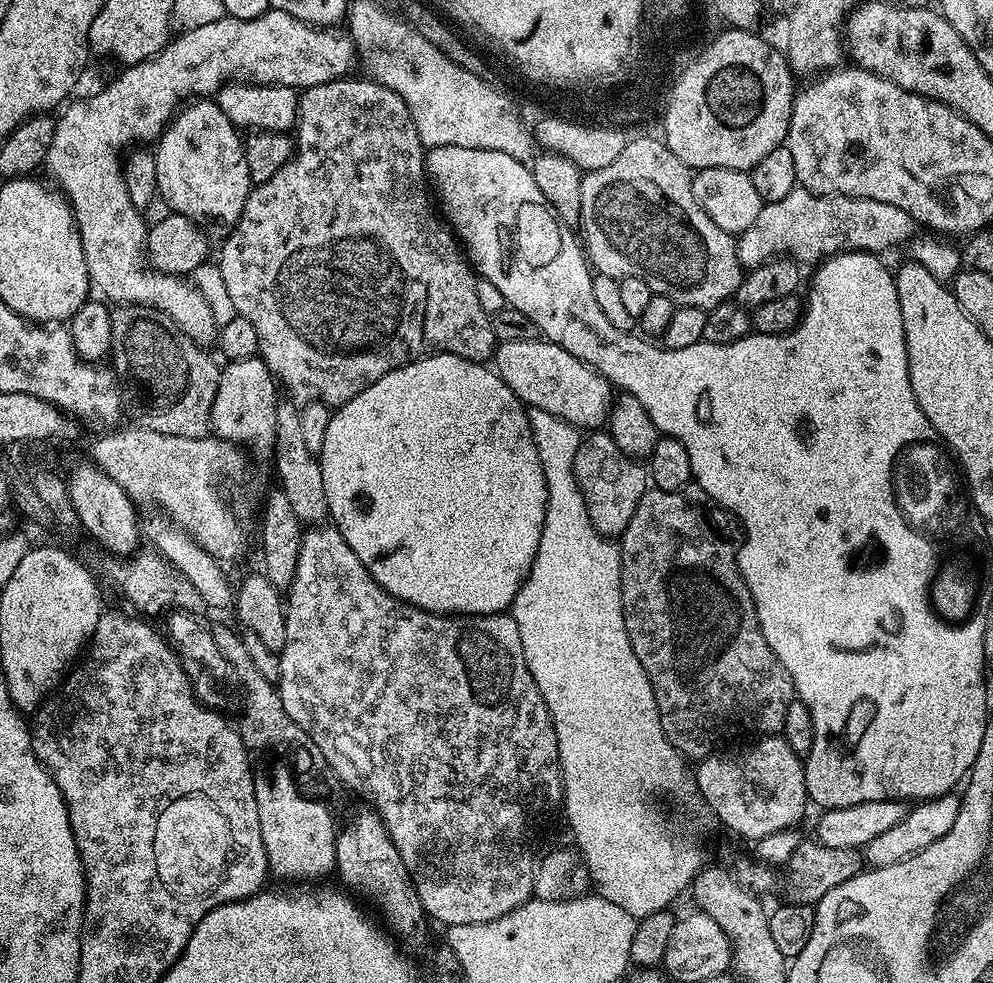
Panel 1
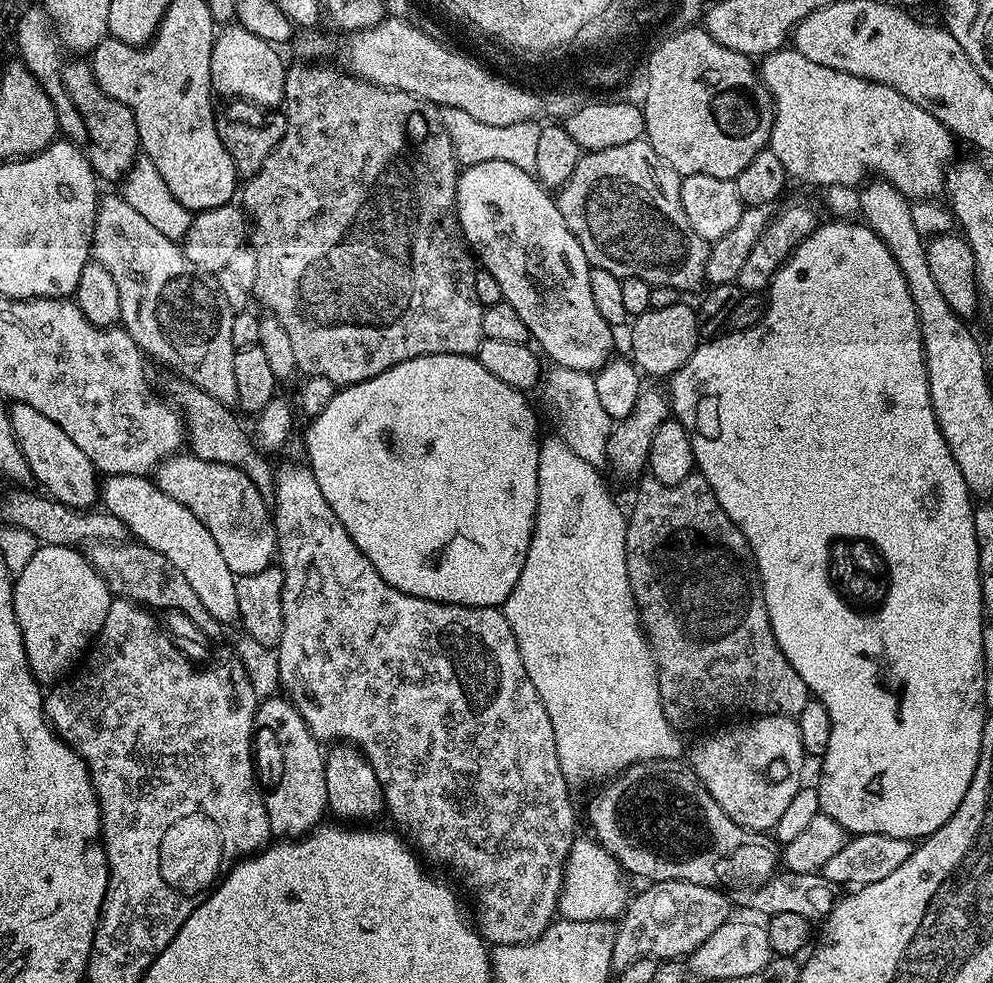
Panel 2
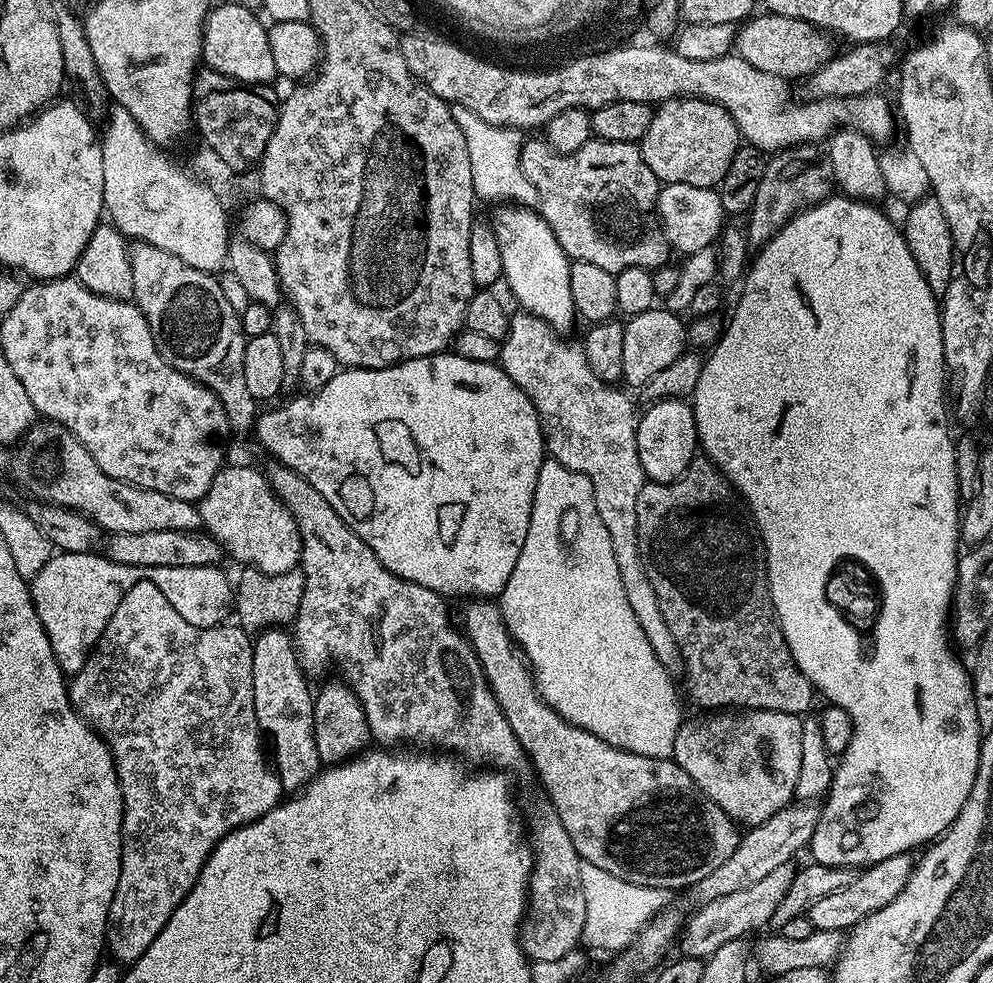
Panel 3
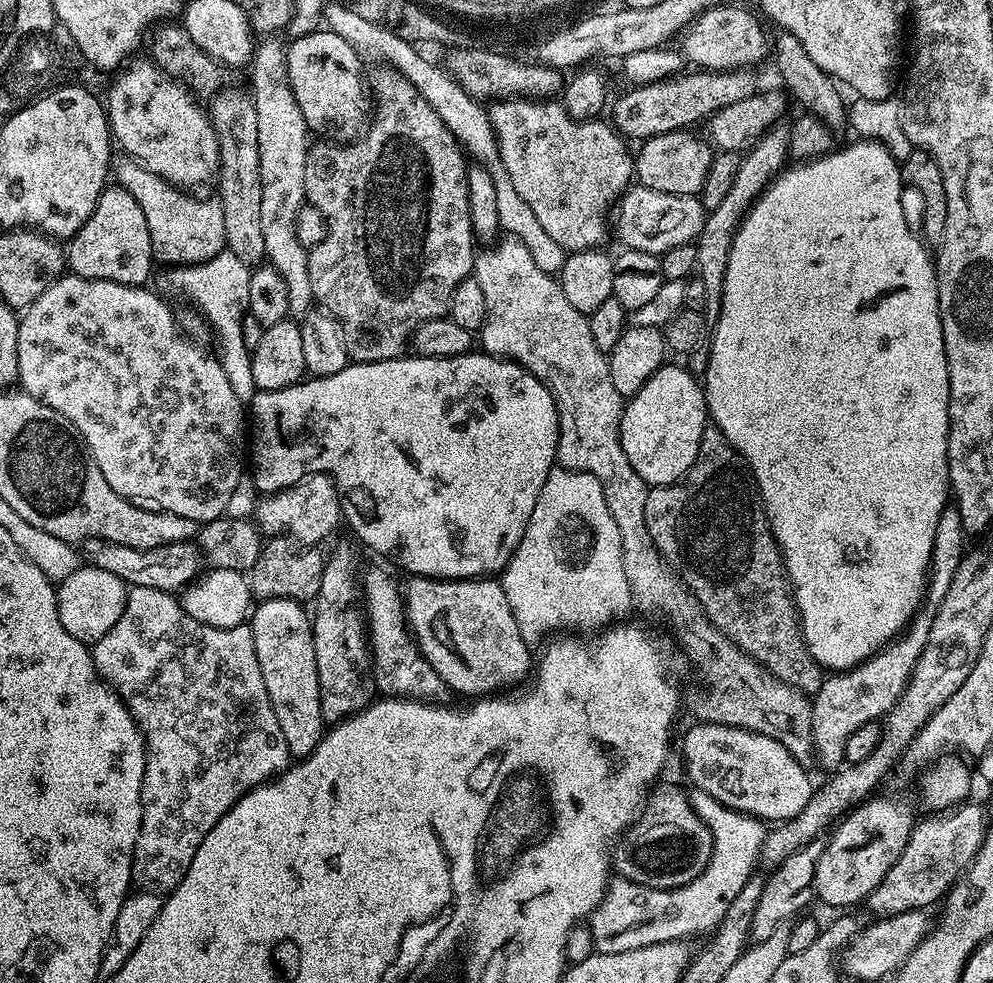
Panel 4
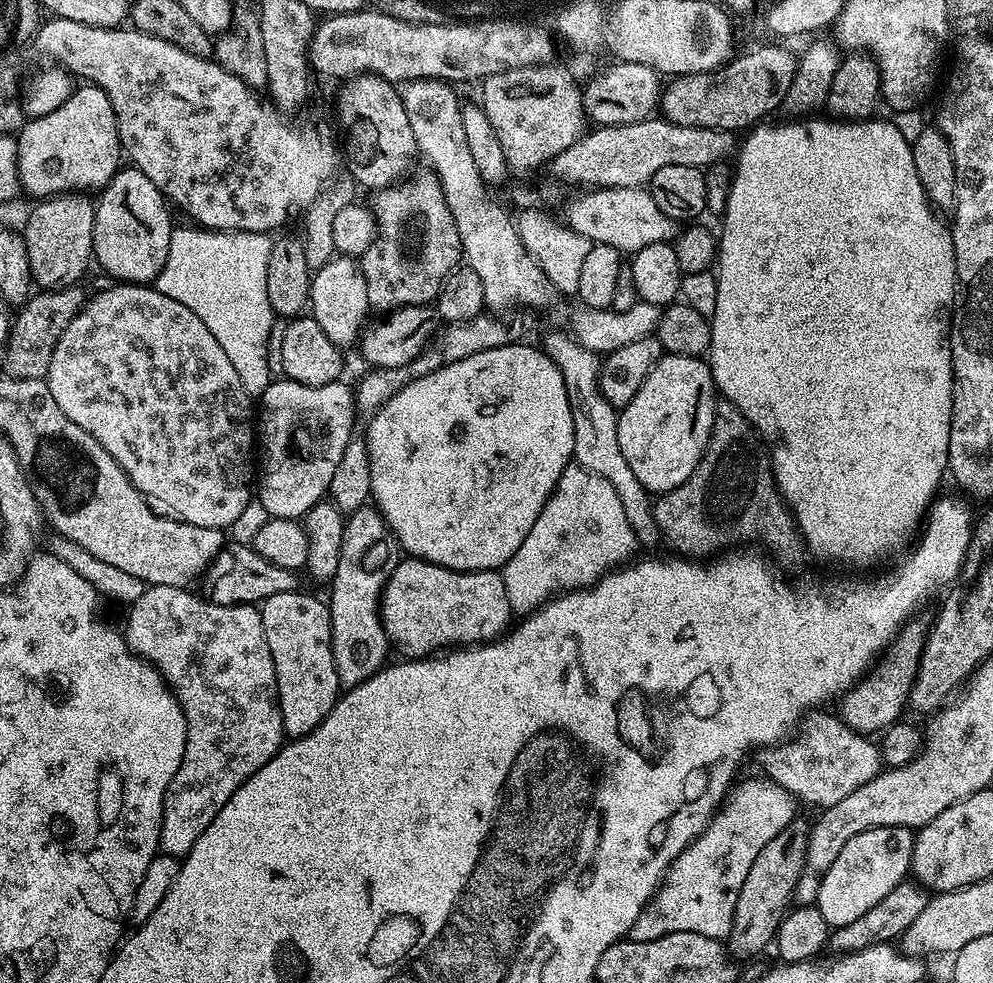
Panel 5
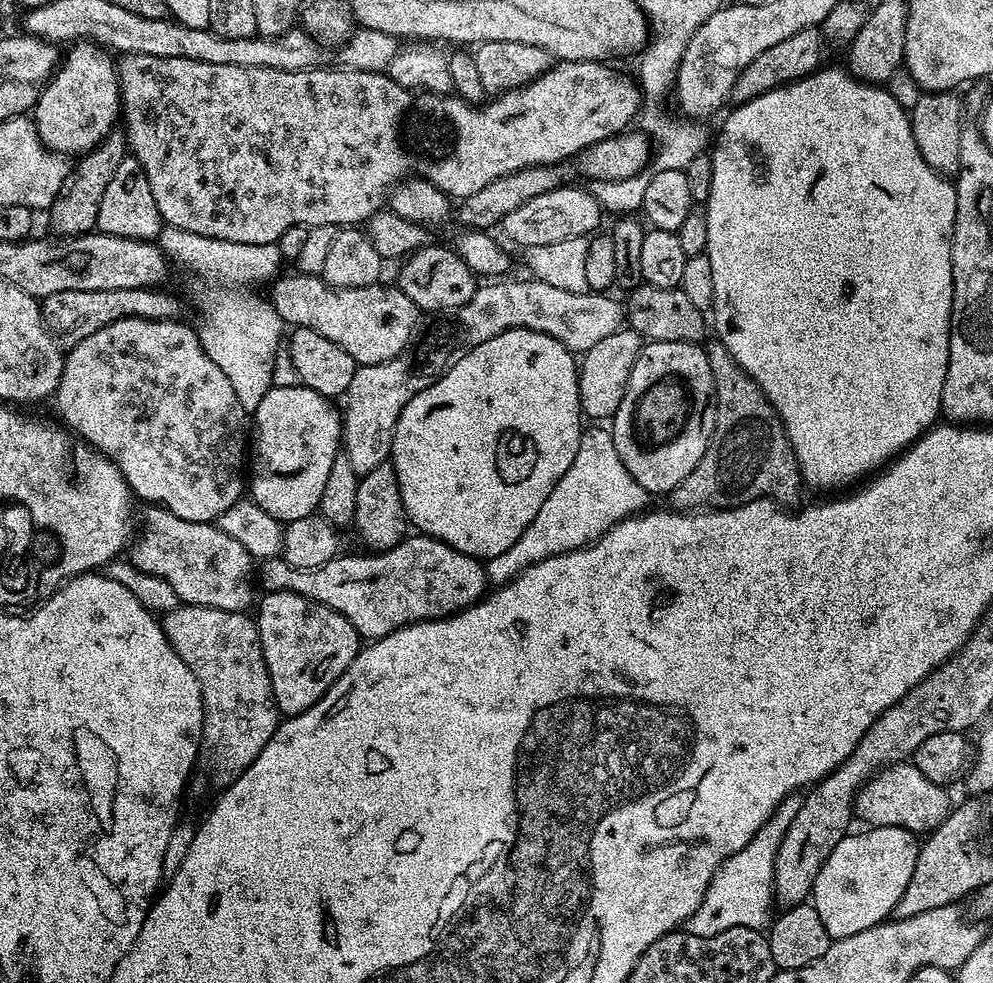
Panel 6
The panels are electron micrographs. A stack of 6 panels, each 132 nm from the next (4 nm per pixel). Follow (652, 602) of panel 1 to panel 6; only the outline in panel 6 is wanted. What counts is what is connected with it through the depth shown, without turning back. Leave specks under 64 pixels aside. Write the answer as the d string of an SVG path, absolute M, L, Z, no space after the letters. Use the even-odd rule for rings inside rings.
M712 342L712 345L707 345L706 351L716 391L716 425L706 446L706 454L702 454L698 466L694 466L694 470L690 470L690 474L686 474L686 478L682 478L680 485L670 493L671 507L676 510L737 508L751 500L765 498L771 498L781 506L799 505L802 489L800 467L792 453L780 415L772 409L772 404L764 397L763 390L757 386L754 378L736 365L726 346Z

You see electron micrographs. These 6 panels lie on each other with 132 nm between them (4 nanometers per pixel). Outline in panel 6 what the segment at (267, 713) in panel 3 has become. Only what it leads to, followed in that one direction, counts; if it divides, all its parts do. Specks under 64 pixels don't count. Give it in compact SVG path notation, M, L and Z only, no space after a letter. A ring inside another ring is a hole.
M270 592L261 597L254 619L270 674L272 697L285 717L296 716L327 694L332 683L347 670L360 651L362 638L345 616L313 600L293 592Z

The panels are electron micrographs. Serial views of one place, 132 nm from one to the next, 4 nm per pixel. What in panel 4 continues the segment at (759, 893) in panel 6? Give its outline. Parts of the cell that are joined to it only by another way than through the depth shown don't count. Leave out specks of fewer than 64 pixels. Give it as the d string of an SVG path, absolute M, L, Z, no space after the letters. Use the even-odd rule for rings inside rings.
M699 790L693 791L690 799L693 810L712 835L712 853L706 870L681 888L651 888L632 880L613 879L590 917L595 951L618 954L658 942L688 940L703 932L711 933L724 921L730 902L738 898L738 890L753 879L752 867L758 864L760 849L764 847L765 821L722 806L722 802Z

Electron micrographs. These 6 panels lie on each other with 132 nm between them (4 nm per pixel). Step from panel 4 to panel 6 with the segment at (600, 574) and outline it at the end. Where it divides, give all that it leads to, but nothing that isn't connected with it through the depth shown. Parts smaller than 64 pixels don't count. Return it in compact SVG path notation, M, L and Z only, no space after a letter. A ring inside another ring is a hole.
M588 427L580 433L578 454L574 454L570 470L558 478L558 486L550 490L550 498L542 502L542 510L538 510L534 522L526 526L526 534L522 534L510 550L486 562L489 585L508 584L519 572L546 558L595 544L615 524L643 513L649 507L650 494L633 478L630 470L622 466L622 458L618 458L618 446L614 446L611 427Z

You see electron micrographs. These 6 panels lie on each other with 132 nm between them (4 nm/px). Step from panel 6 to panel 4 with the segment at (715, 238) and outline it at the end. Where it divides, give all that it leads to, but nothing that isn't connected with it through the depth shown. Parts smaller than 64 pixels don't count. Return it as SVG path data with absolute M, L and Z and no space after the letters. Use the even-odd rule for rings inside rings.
M860 138L860 141L858 141L858 142L857 142L857 144L852 144L852 145L850 145L850 146L849 146L849 148L840 148L840 149L838 149L838 148L839 148L839 147L837 147L837 148L836 148L836 149L835 149L835 150L829 150L829 151L827 151L827 152L825 152L825 153L823 153L823 154L821 154L821 155L819 155L819 156L817 156L817 157L815 157L815 158L809 158L809 159L807 159L807 160L805 160L805 161L803 161L803 162L800 162L800 163L797 163L797 164L796 164L796 165L795 165L795 166L796 166L796 167L797 167L797 168L791 168L791 166L788 166L788 167L785 167L785 168L784 168L784 169L783 169L783 171L781 171L781 172L780 172L780 173L779 173L779 175L777 175L777 176L776 176L776 177L775 177L775 179L773 179L773 181L772 181L772 183L771 183L771 184L769 184L769 185L768 185L768 187L767 187L767 188L765 188L765 189L764 189L764 192L763 192L763 194L761 194L761 196L760 196L760 197L758 197L758 198L757 198L757 200L756 200L756 201L755 201L755 202L753 202L753 204L752 204L752 209L750 209L750 210L749 210L749 212L747 212L747 214L746 214L746 215L745 215L745 216L744 216L744 221L742 221L742 222L741 222L741 223L740 223L740 229L739 229L739 230L738 230L738 231L737 231L737 232L736 232L736 233L735 233L735 234L734 234L734 242L733 242L733 243L732 243L732 245L731 245L731 246L730 246L730 262L726 262L726 278L725 278L725 279L724 279L724 281L723 281L723 282L722 282L722 302L721 302L721 303L720 303L720 313L719 313L719 314L718 314L718 318L717 318L717 319L716 319L716 323L715 323L715 325L714 325L714 327L713 327L713 328L712 328L712 329L711 329L711 332L710 332L710 343L709 343L709 344L708 344L708 345L707 345L707 348L706 348L706 349L707 349L707 351L708 351L708 365L707 365L707 366L706 366L706 368L705 368L705 370L704 370L704 372L703 372L703 375L702 375L702 387L703 387L703 390L704 390L704 405L706 405L706 407L707 407L707 408L708 408L708 415L709 415L709 417L710 417L710 420L711 420L711 423L712 423L712 424L713 424L713 425L714 425L714 427L716 427L716 429L718 429L718 430L719 430L719 432L721 432L721 434L723 434L723 436L725 436L725 437L726 437L726 438L727 438L727 440L728 440L728 441L729 441L729 442L730 442L730 446L731 446L731 447L732 447L732 448L733 448L733 449L734 449L734 450L735 450L735 451L736 451L736 455L737 455L737 456L739 456L739 457L740 457L740 459L741 459L741 460L743 460L743 461L744 461L744 463L745 463L745 465L746 465L746 467L747 467L747 469L748 469L748 471L749 471L749 472L751 472L751 474L752 474L752 478L753 478L753 480L755 480L755 481L756 481L756 486L757 486L757 488L759 488L759 490L760 490L760 501L761 501L761 502L763 502L763 504L764 504L764 513L765 513L765 514L766 514L766 515L767 515L767 516L768 516L768 525L769 525L769 526L771 526L771 528L772 528L772 536L773 536L773 538L775 538L775 539L776 539L776 545L777 545L777 546L779 546L779 548L780 548L780 555L781 555L781 557L782 557L782 559L783 559L783 561L784 561L784 571L785 571L785 572L787 572L787 573L788 573L788 583L789 583L789 585L790 585L790 591L791 591L791 593L792 593L792 595L793 595L793 597L794 597L794 599L795 599L795 602L796 602L796 612L797 612L797 614L798 614L798 615L799 615L799 616L800 616L800 632L801 632L801 633L802 633L802 634L803 634L803 636L804 636L804 641L805 641L805 642L806 642L806 646L807 646L807 647L808 647L808 649L809 649L809 650L810 650L810 654L811 654L811 655L812 655L812 657L813 657L813 658L814 658L814 659L816 659L816 661L817 661L817 662L818 662L818 663L820 663L820 667L821 667L821 668L823 668L823 669L825 669L825 670L831 670L831 671L832 671L832 672L833 672L833 673L837 673L837 672L846 672L846 671L848 671L848 669L850 669L850 668L853 668L853 667L854 667L854 665L855 665L855 664L859 664L859 663L860 663L860 661L862 661L862 660L868 660L868 659L869 659L869 658L871 658L871 656L873 656L873 654L874 654L874 653L876 653L876 652L878 652L878 651L880 651L880 649L881 649L881 648L883 648L883 647L885 647L885 646L887 646L887 645L889 645L889 644L891 644L891 643L892 643L892 641L893 641L893 640L895 640L895 639L896 639L896 637L897 637L897 636L899 636L899 635L900 635L900 633L901 633L901 632L903 632L903 631L904 631L904 629L905 629L905 628L907 628L907 626L908 626L908 622L909 622L909 620L911 620L911 619L912 619L912 617L913 617L913 616L915 616L915 615L916 615L916 610L917 610L917 608L919 608L919 607L920 607L920 605L921 605L921 603L922 603L922 601L923 601L923 598L924 598L924 593L925 593L925 591L926 591L926 585L927 585L927 582L928 582L928 567L929 567L929 566L930 566L930 558L931 558L931 557L932 557L932 551L933 551L933 550L934 550L934 538L935 538L935 531L936 531L936 530L937 530L937 529L938 529L938 522L939 522L939 518L941 518L941 517L942 517L942 514L943 514L943 510L944 510L944 508L945 508L945 505L947 505L947 504L948 504L948 503L949 503L949 500L950 500L950 474L949 474L949 473L948 473L948 403L949 403L949 402L950 402L950 378L949 378L949 377L948 377L948 367L947 367L947 366L946 366L946 350L945 350L945 349L944 349L944 339L943 339L943 338L942 338L942 322L941 322L941 321L940 321L940 303L939 303L939 302L938 302L938 286L937 286L937 285L936 285L936 265L935 265L935 263L934 263L934 260L933 260L933 257L932 257L932 256L931 256L931 255L930 255L930 252L927 252L927 250L926 250L926 249L924 249L924 247L926 247L926 244L925 244L925 241L924 241L924 240L923 240L923 239L921 239L921 237L920 237L920 236L919 236L919 235L917 235L917 233L916 233L916 236L917 236L917 237L916 237L916 236L915 236L915 234L914 234L914 233L912 233L912 232L911 232L911 230L910 230L910 229L908 229L908 216L907 216L907 214L906 214L906 213L904 213L904 204L903 204L903 202L902 202L902 201L900 201L900 184L901 184L901 185L902 185L902 168L901 168L901 165L900 165L900 164L899 164L899 163L898 163L898 162L897 162L897 161L896 161L896 160L895 160L895 159L894 159L894 158L893 158L893 156L892 156L892 155L891 155L891 154L890 154L890 150L889 150L889 149L888 149L888 148L887 148L887 146L885 146L885 144L882 144L882 143L880 143L880 141L879 141L879 140L877 140L877 139L875 139L875 138Z

